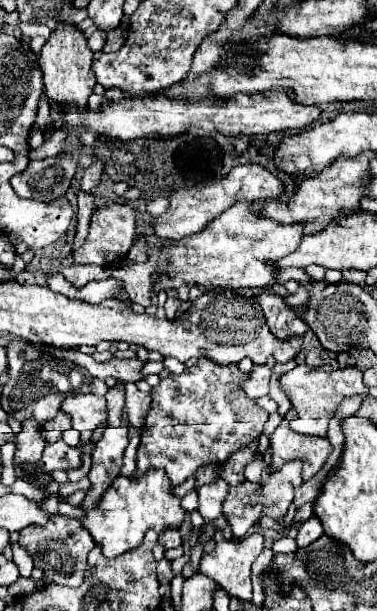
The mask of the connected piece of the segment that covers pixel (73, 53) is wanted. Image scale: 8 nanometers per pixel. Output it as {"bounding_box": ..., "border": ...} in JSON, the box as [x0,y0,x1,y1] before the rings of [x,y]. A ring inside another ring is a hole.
{"bounding_box":[40,22,96,126],"border":[[[60,22],[40,50],[40,68],[44,74],[46,96],[48,96],[56,126],[62,126],[56,114],[56,102],[72,102],[72,106],[80,106],[80,110],[88,106],[88,96],[92,94],[92,88],[96,86],[96,78],[92,74],[90,64],[92,64],[92,50],[86,44],[84,32],[76,24]]]}

